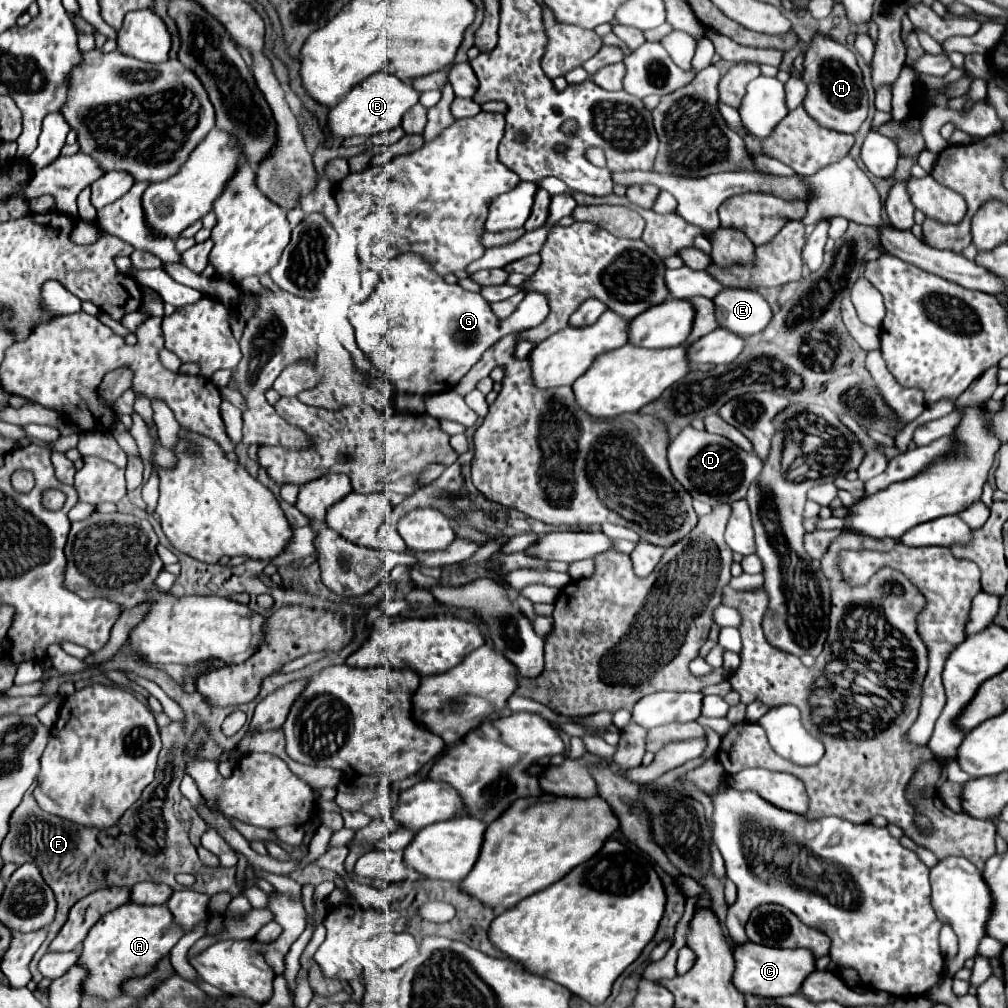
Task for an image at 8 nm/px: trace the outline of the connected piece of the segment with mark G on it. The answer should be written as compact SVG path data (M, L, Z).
M413 253L399 255L393 259L381 273L381 281L375 285L373 293L367 301L351 307L349 323L355 327L355 337L359 349L367 355L367 359L383 373L387 373L389 381L401 393L417 393L417 395L433 395L453 389L459 379L481 359L481 355L495 345L503 335L513 331L525 331L541 325L549 315L549 301L543 293L531 291L517 307L517 311L509 319L497 319L491 311L489 301L485 301L479 293L471 293L459 285L445 283L431 267Z

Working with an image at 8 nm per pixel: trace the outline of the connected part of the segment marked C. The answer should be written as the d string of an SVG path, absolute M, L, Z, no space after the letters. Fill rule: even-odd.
M745 943L733 949L733 957L735 957L735 973L733 973L735 987L741 993L753 993L753 995L763 995L763 997L793 995L801 989L807 975L815 971L815 955L805 947L773 949L765 945Z

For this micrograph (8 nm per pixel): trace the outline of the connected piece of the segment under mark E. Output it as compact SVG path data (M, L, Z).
M723 289L713 303L721 327L729 327L729 331L737 331L741 337L763 331L773 317L767 299L753 289Z

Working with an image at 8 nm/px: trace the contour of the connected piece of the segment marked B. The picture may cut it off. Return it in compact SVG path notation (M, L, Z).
M377 73L359 83L349 91L349 95L337 103L329 113L329 129L337 137L353 137L353 135L377 135L383 131L391 131L401 123L401 117L419 101L419 93L411 87L411 83L405 83L389 73Z

